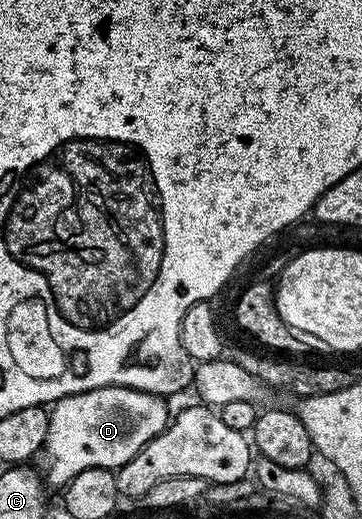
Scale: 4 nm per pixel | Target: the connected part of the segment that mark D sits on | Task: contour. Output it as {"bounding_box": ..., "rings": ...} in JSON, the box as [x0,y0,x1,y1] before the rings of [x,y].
{"bounding_box":[39,384,170,490],"rings":[[[108,384],[106,388],[80,392],[56,401],[49,414],[47,442],[39,456],[39,461],[41,460],[39,468],[43,473],[44,483],[50,489],[53,487],[61,490],[73,481],[75,474],[83,474],[83,470],[88,468],[116,470],[131,462],[131,458],[135,458],[139,450],[143,450],[160,432],[170,427],[169,408],[165,404],[168,403],[160,396],[143,390],[125,388],[121,384]]]}

